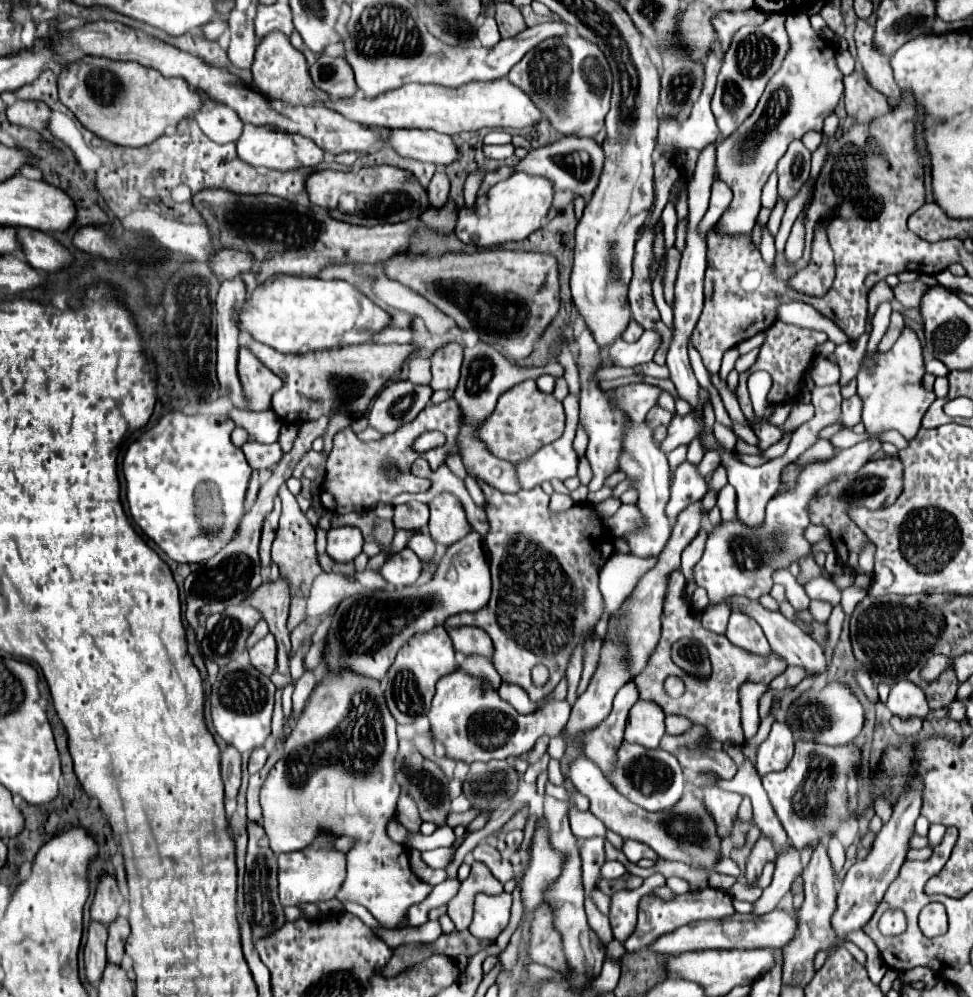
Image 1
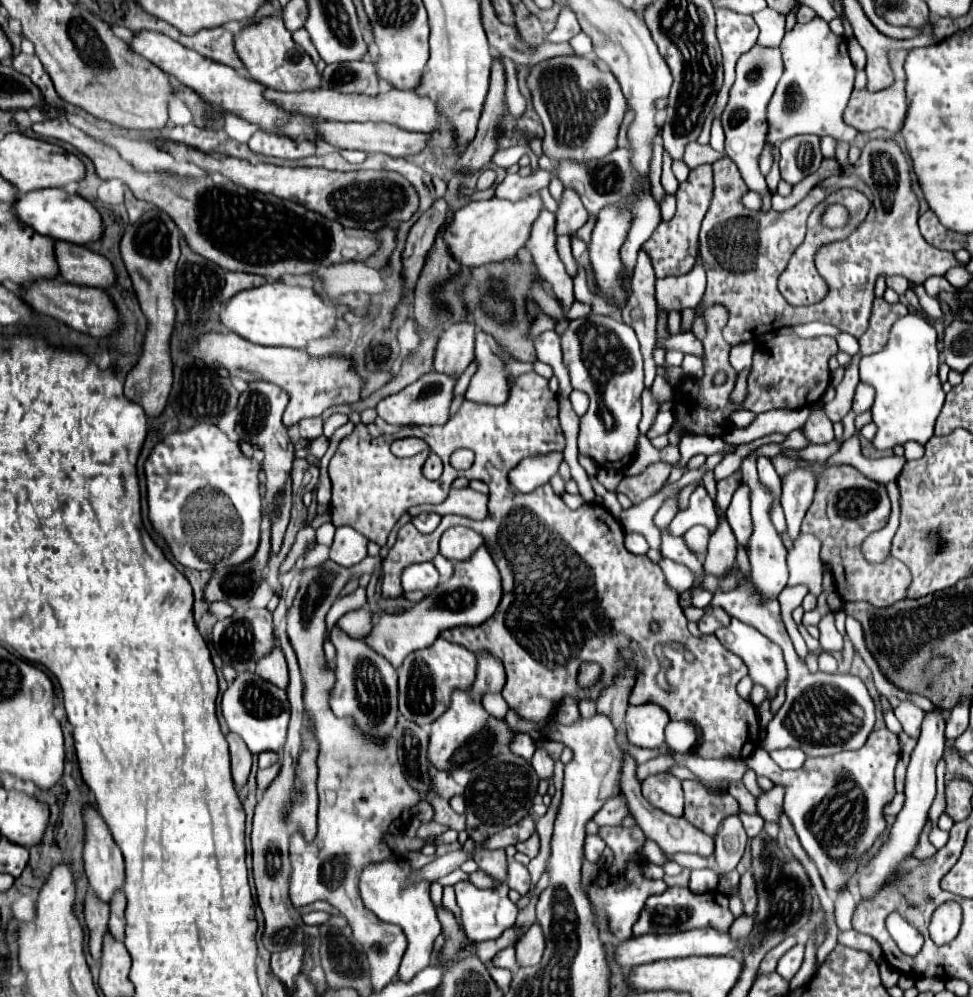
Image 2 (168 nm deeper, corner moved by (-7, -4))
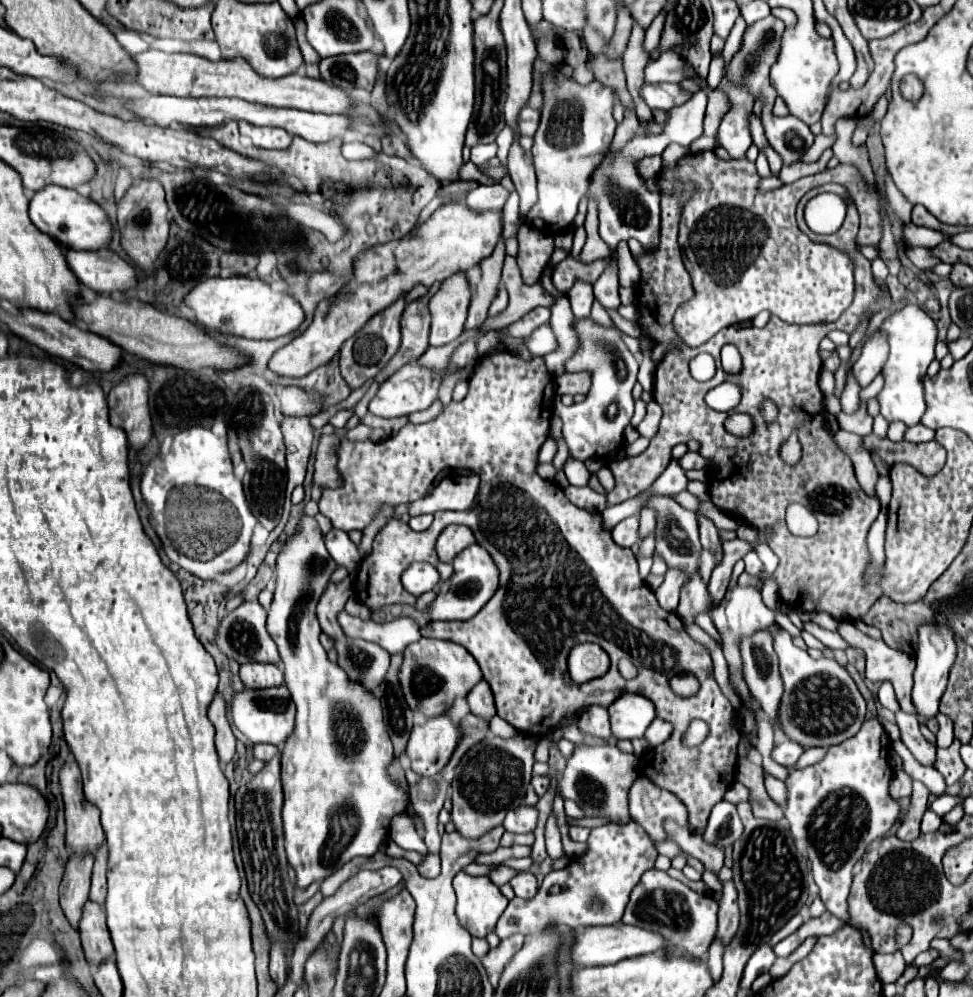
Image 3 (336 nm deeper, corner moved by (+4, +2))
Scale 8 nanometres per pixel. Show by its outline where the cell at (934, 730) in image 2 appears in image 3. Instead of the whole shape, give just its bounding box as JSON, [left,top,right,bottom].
[912,626,956,724]

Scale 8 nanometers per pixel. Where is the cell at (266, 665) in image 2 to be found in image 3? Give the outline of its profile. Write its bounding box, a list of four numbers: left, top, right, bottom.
[240,662,284,688]

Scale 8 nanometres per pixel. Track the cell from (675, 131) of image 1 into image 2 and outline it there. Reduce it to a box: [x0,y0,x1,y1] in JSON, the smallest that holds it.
[713,8,759,116]

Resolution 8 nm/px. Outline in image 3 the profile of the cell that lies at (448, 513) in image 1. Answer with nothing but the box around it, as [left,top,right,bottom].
[436,524,474,562]

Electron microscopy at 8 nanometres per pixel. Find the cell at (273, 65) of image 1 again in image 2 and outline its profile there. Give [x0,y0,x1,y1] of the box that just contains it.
[235,14,321,92]

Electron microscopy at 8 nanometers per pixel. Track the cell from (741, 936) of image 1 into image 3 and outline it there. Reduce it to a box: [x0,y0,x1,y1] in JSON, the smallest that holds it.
[572,922,670,966]

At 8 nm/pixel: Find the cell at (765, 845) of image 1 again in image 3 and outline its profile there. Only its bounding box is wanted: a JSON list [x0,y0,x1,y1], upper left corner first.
[716,880,738,944]

